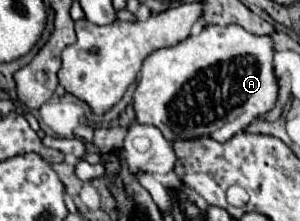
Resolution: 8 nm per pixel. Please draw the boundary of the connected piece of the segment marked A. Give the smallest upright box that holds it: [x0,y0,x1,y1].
[134,25,278,141]

